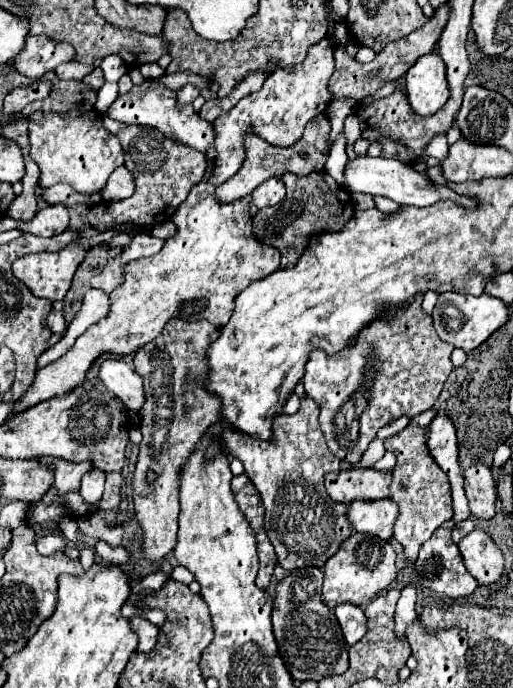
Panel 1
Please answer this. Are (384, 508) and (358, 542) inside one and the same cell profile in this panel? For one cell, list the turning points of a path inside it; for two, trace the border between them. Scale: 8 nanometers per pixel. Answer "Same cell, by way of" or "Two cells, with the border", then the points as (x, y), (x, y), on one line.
Two cells, with the border (354, 532), (368, 533), (383, 539), (383, 541), (390, 542)

